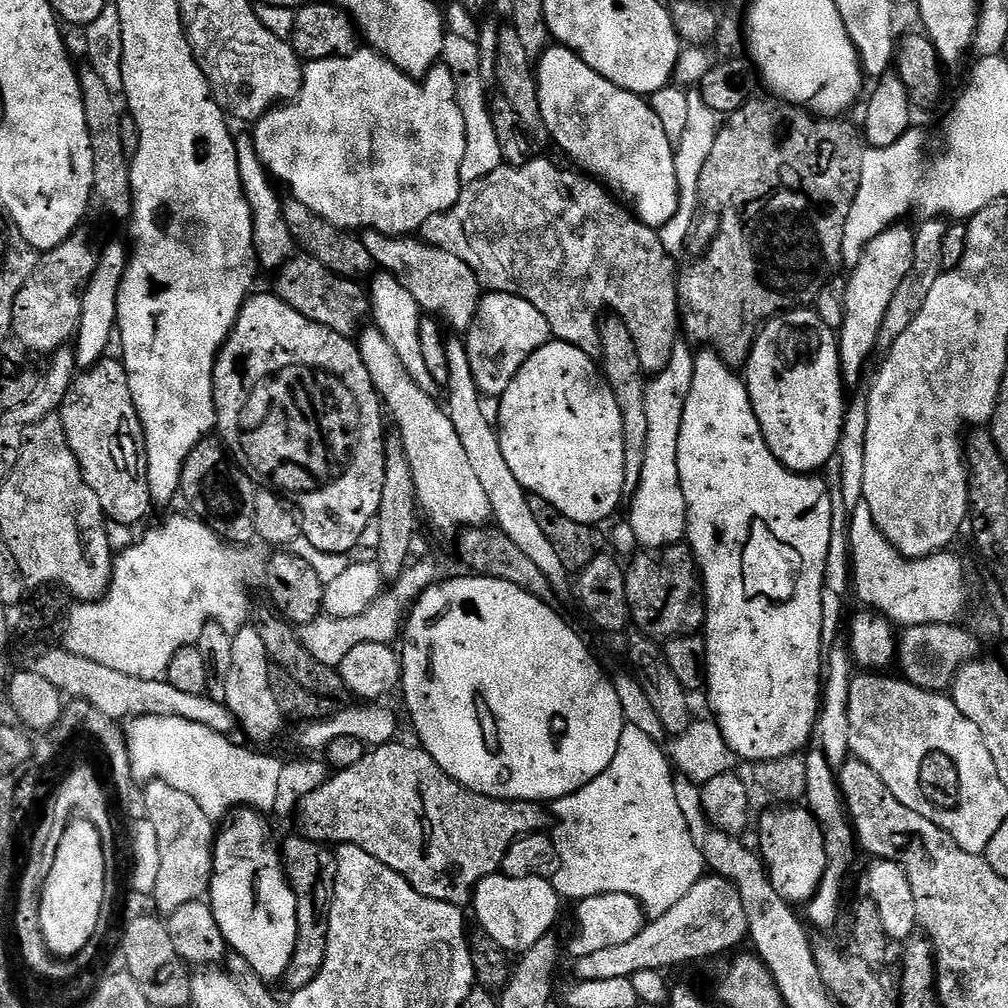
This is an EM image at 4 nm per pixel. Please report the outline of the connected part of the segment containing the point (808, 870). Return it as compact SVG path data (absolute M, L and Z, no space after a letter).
M788 806L784 810L768 810L759 815L759 855L771 879L774 890L793 906L809 903L816 896L821 882L830 867L827 835L811 809L804 806Z

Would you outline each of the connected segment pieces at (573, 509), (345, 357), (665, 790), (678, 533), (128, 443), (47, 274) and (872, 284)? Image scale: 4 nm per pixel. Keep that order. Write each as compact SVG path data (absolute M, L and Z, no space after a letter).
M549 339L499 397L498 431L502 455L525 492L546 498L574 522L600 526L625 499L626 450L618 398L592 358L578 346Z
M274 294L268 296L249 295L244 301L242 310L236 319L236 325L232 327L232 333L228 335L224 345L220 347L220 353L216 356L216 365L212 375L212 397L214 398L214 410L216 411L216 427L219 439L229 446L240 443L240 419L242 410L250 398L250 394L260 385L267 376L281 372L294 366L303 368L315 368L317 372L327 372L329 376L337 376L344 385L354 394L360 411L360 439L356 451L352 457L352 463L337 480L330 481L325 488L319 488L313 492L299 493L298 515L300 517L300 531L303 539L310 542L310 546L318 546L326 554L338 554L348 556L352 551L360 548L360 539L365 533L366 526L380 512L382 506L382 482L386 482L386 454L384 453L384 420L386 412L382 407L382 401L378 390L374 386L374 378L370 378L370 370L366 370L366 362L362 362L362 354L355 339L334 334L334 330L326 330L326 326L318 326L318 322L310 322L310 318L302 318L298 310L290 310L286 302L282 302Z
M628 724L622 734L622 742L618 746L618 754L614 754L614 762L610 762L610 766L606 766L606 770L602 770L602 774L598 774L598 778L594 778L594 782L590 782L586 786L582 786L582 790L578 790L569 796L563 796L560 800L555 801L550 808L550 816L556 819L556 825L550 829L552 845L556 847L556 873L551 876L551 882L554 890L565 901L575 901L577 898L585 896L597 896L603 892L617 892L618 894L630 894L630 898L634 898L640 903L641 908L649 917L655 918L666 914L666 910L670 910L670 906L674 906L680 900L681 896L690 894L690 886L694 886L706 874L706 865L702 854L698 850L698 846L694 846L694 838L690 838L690 830L686 826L686 818L682 818L681 807L674 792L674 768L670 763L669 757L664 757L663 747L659 743L651 740L646 734L638 730L638 727Z
M677 343L670 362L648 382L646 418L650 434L646 434L646 463L642 466L642 482L638 482L636 495L630 500L632 513L626 516L634 528L639 547L644 550L668 548L671 544L681 543L688 530L686 498L682 494L678 474L678 434L682 430L682 414L694 382L695 361L693 349L687 343Z
M105 358L92 368L81 371L77 375L72 389L66 394L64 405L58 413L62 426L66 430L66 442L70 442L70 450L74 450L74 458L78 458L78 466L84 475L86 486L98 494L98 502L102 502L102 510L108 520L139 526L154 508L148 481L148 459L144 445L142 422L138 418L138 410L134 406L134 398L130 394L130 382L119 359Z
M78 230L62 246L43 253L36 261L34 274L18 290L12 311L12 336L29 353L51 354L65 347L75 337L82 318L84 288L96 269L98 248L92 245L92 236Z
M893 226L878 234L864 247L864 255L851 269L852 276L847 277L848 289L846 290L846 306L844 307L844 324L838 329L838 343L840 345L840 374L844 377L844 383L849 389L856 388L860 379L864 376L864 367L872 356L872 351L877 351L880 342L880 331L882 330L882 318L886 318L886 310L890 310L890 301L894 299L894 290L906 278L906 274L912 265L914 258L914 246L916 237L913 229L900 228L904 226Z

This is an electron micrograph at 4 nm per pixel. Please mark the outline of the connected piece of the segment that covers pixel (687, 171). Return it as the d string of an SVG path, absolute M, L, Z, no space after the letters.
M698 90L688 92L688 101L690 102L690 115L686 134L682 134L676 149L676 170L680 177L680 186L682 189L682 199L680 210L670 223L665 224L659 229L660 240L664 243L664 248L669 254L683 253L686 247L686 241L692 231L694 217L698 212L698 193L700 190L700 175L702 166L710 158L710 150L714 150L716 136L722 127L722 120L714 110L703 101L703 95Z

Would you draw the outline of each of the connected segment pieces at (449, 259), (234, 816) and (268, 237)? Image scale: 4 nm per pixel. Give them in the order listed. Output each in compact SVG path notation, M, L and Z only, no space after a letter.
M368 232L363 237L366 250L370 250L373 265L381 272L388 272L406 290L410 290L414 302L418 302L421 310L443 318L449 329L457 328L457 333L467 333L474 322L476 311L480 305L482 285L480 279L458 258L458 254L450 254L438 246L429 244L412 236L384 236L380 232Z
M241 808L231 813L230 819L222 826L225 826L222 832L220 833L219 831L217 833L213 843L212 878L209 888L208 903L212 907L215 921L218 922L218 930L222 930L222 934L226 938L229 949L231 949L235 955L246 958L248 965L250 965L262 979L269 982L275 982L275 980L280 982L283 981L285 974L288 972L290 962L294 958L296 939L298 938L298 914L296 913L296 899L292 893L292 888L288 885L288 880L284 876L284 866L280 859L279 851L274 847L274 844L272 848L271 842L268 841L268 828L264 825L264 820L265 817L261 815L261 813L251 808Z
M237 135L236 153L238 154L238 170L242 178L244 196L252 208L252 221L254 222L254 246L259 267L279 270L294 254L294 241L292 232L288 228L288 220L284 216L284 204L276 193L277 185L268 175L268 170L258 158L256 147L251 135Z

